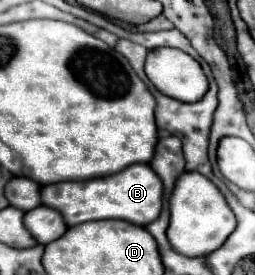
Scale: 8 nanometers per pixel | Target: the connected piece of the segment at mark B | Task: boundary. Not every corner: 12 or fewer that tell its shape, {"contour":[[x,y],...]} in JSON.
{"contour":[[150,165],[42,187],[68,227],[124,219],[146,227],[164,185]]}

